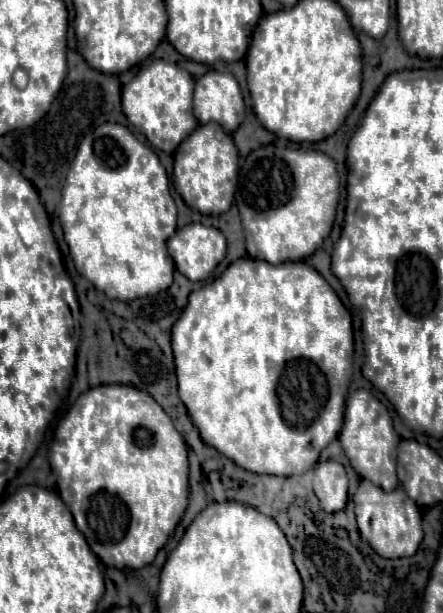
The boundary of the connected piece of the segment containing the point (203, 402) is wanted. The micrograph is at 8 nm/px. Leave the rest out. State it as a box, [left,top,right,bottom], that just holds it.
[172,258,354,476]

